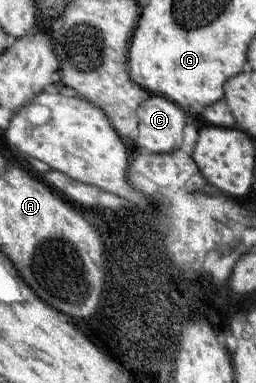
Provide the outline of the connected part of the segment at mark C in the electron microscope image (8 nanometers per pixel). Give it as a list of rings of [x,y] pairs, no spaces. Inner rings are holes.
[[[149,94],[137,105],[137,128],[131,138],[143,152],[168,153],[181,146],[186,110],[165,97]]]

